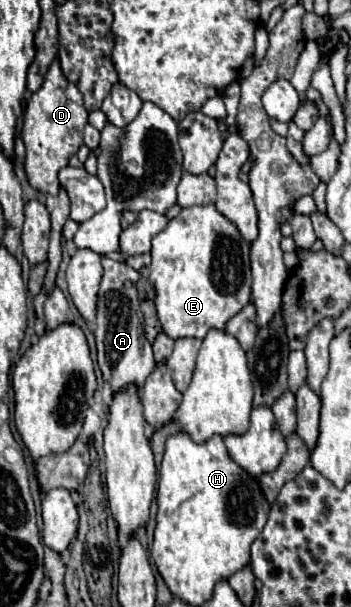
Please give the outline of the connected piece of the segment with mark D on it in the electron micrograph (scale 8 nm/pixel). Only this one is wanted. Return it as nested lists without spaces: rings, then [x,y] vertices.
[[[58,58],[50,64],[42,86],[32,92],[26,110],[24,110],[24,128],[22,128],[22,140],[26,146],[26,174],[30,186],[44,194],[58,194],[60,182],[58,182],[58,170],[62,166],[68,166],[68,160],[72,154],[78,152],[82,146],[82,130],[88,122],[88,112],[82,102],[82,94],[78,88],[68,82],[62,74]]]

